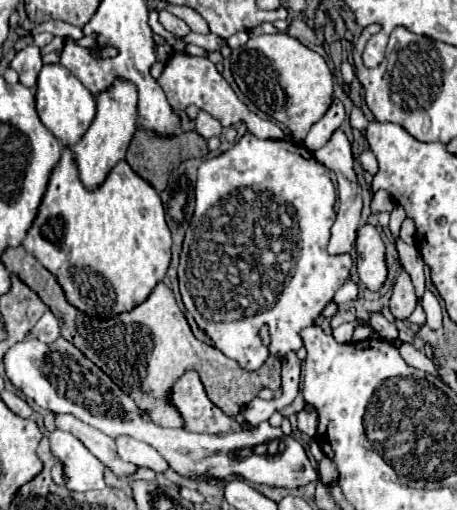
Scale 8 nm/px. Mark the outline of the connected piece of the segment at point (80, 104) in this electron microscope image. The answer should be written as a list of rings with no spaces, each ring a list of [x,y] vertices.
[[[44,65],[38,75],[38,87],[36,87],[36,109],[40,115],[40,121],[46,125],[46,129],[52,131],[52,135],[62,143],[62,147],[76,145],[96,115],[96,99],[94,95],[76,79],[68,69],[62,65]]]

